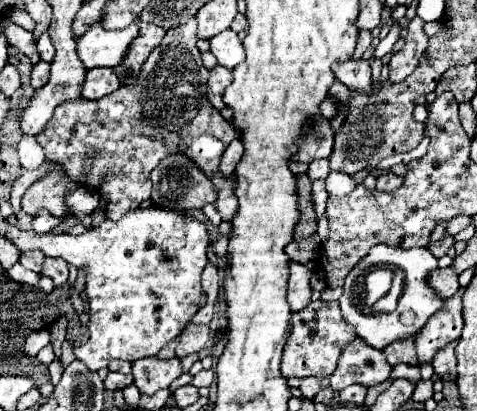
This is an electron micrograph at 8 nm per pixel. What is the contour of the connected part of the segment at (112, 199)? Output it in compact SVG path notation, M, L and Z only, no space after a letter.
M191 18L179 28L167 30L161 46L149 54L143 70L131 86L121 86L113 94L99 100L77 98L55 108L47 128L37 134L45 156L65 166L71 178L81 178L87 150L95 150L89 172L89 186L107 198L107 218L119 220L125 212L139 208L151 194L151 170L161 158L183 152L213 180L219 200L215 202L221 218L231 222L237 214L235 180L221 176L219 162L225 146L237 138L237 130L219 110L207 102L207 76L201 52L197 48L197 20Z

